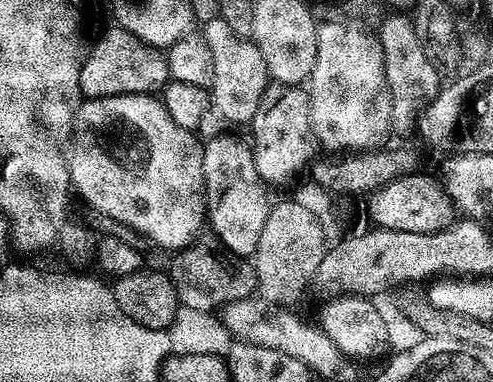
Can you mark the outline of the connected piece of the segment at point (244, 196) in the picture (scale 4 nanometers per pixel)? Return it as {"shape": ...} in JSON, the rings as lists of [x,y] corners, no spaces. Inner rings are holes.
{"shape":[[[221,133],[203,145],[203,179],[207,225],[230,253],[236,257],[252,258],[259,245],[263,225],[271,206],[267,186],[255,167],[253,150],[248,140],[240,141],[229,133]]]}

